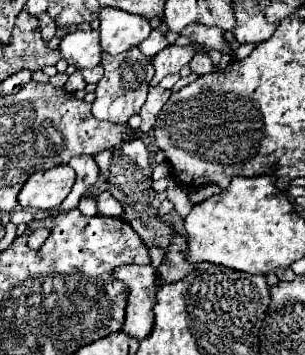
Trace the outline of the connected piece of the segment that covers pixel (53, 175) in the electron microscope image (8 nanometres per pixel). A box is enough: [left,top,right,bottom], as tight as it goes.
[19,165,75,209]

